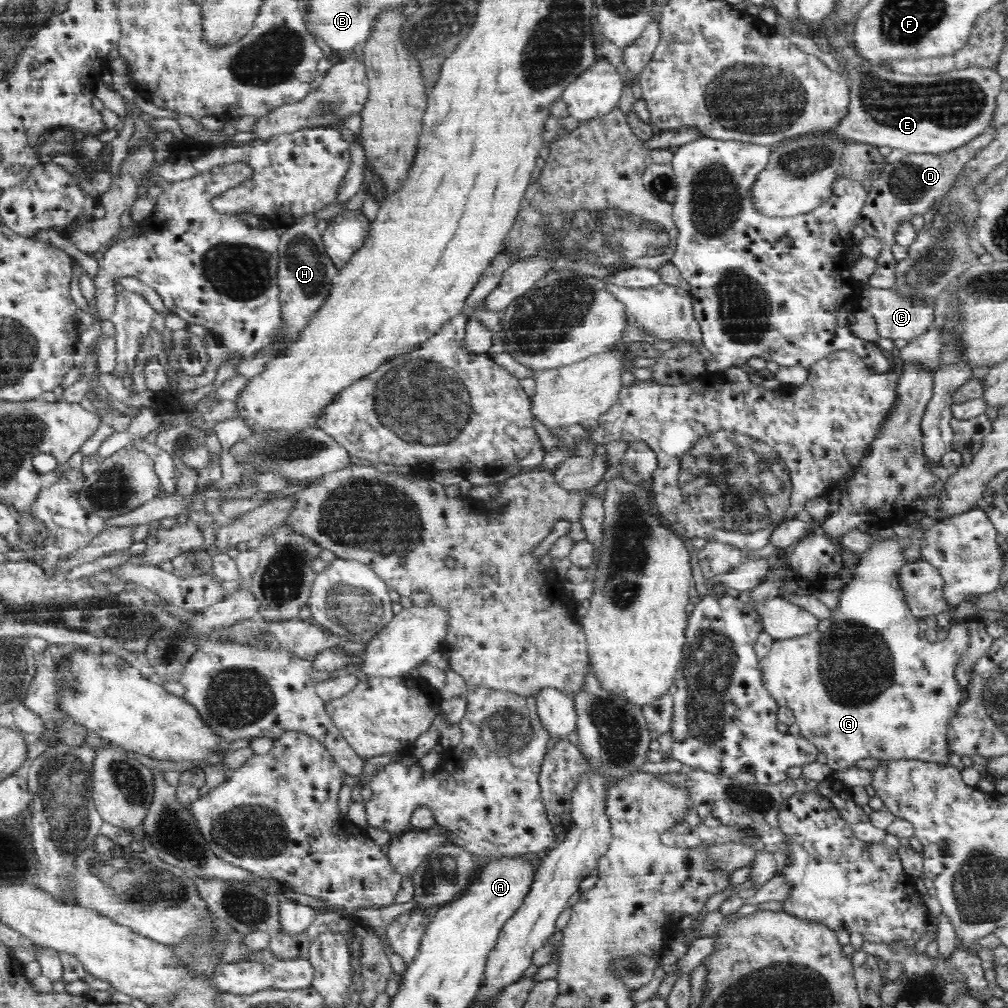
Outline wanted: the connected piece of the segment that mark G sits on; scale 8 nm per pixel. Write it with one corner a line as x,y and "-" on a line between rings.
887,529
879,531
875,537
871,537
869,546
861,554
860,564
854,570
854,578
843,588
838,607
831,611
830,618
820,621
820,627
808,635
775,640
770,652
760,659
759,667
762,669
762,676
764,677
764,687
775,698
779,706
786,706
792,710
795,722
800,727
801,735
805,740
816,746
822,754
826,754
827,764
833,772
854,768
864,758
866,760
874,758
883,761
916,759
947,764
948,737
946,736
948,730
950,730
951,720
962,706
962,691
954,678
954,669
957,660
963,655
965,648
968,647
968,629
964,625
952,625
948,629
947,639
938,640
934,645
926,639
919,638
919,618
912,613
906,601
905,591
900,583
900,570
909,564
908,560
906,560
906,548
902,546
902,540
898,540
894,533

